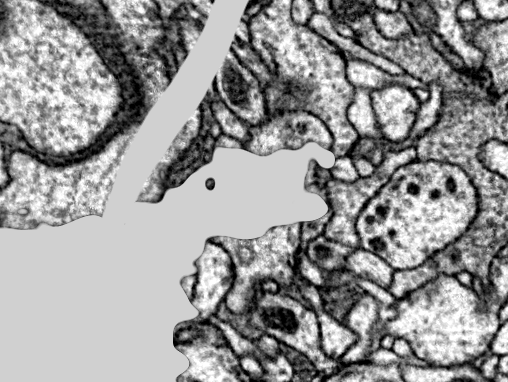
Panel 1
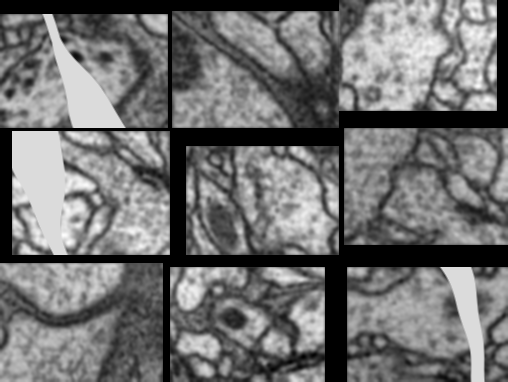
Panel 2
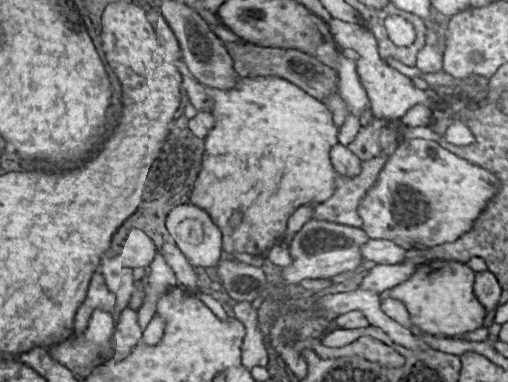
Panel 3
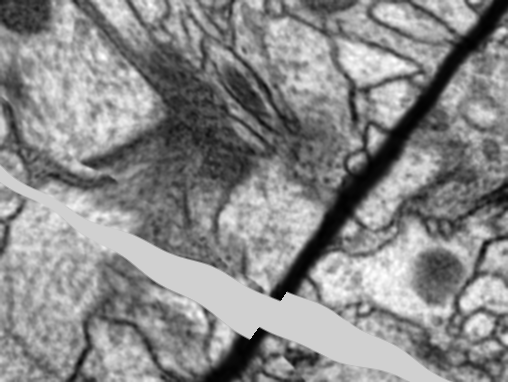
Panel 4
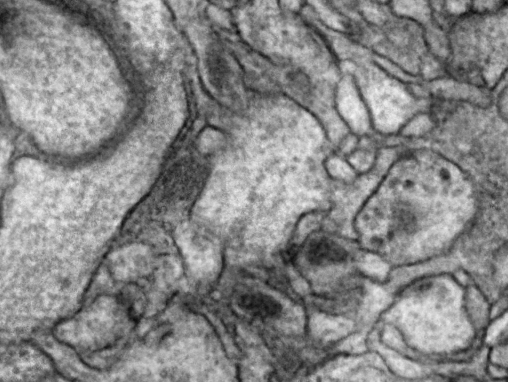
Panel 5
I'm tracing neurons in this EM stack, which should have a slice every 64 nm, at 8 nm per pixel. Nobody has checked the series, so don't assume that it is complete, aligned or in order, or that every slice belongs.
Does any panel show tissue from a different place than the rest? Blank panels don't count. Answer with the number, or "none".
none

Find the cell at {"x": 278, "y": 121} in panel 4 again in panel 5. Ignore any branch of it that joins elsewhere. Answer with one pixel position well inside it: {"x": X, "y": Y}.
{"x": 222, "y": 76}

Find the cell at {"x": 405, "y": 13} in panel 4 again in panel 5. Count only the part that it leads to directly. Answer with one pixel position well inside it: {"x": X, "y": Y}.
{"x": 377, "y": 13}

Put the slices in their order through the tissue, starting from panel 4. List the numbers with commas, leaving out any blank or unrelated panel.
4, 2, 1, 5, 3

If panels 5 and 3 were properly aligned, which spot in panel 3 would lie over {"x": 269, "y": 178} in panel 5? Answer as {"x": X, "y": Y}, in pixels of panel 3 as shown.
{"x": 271, "y": 162}

